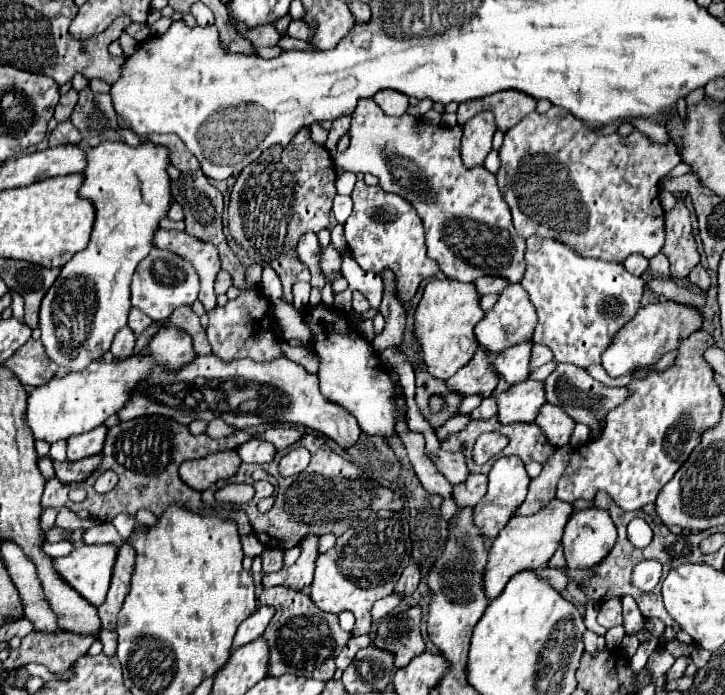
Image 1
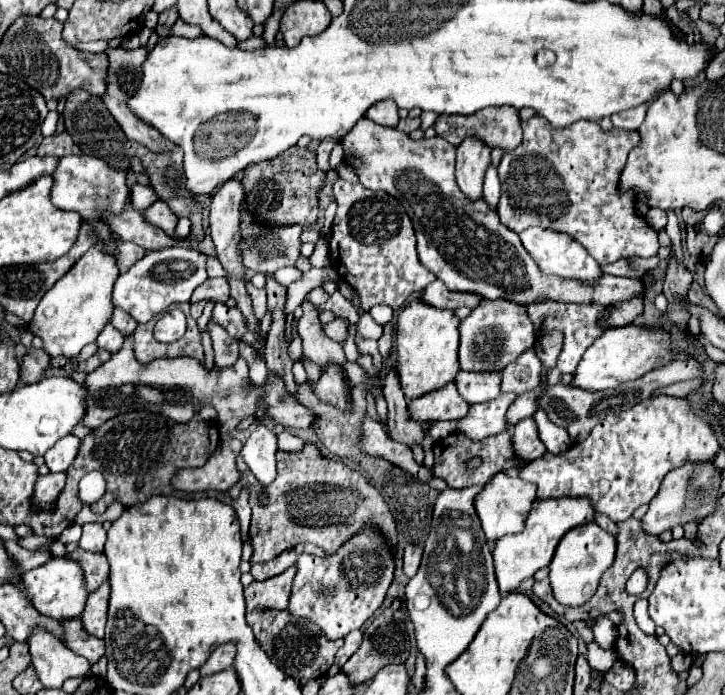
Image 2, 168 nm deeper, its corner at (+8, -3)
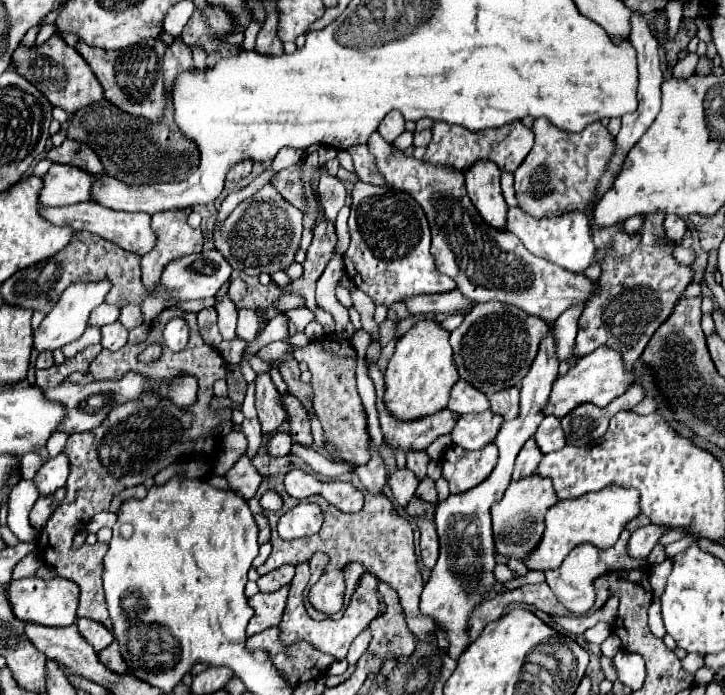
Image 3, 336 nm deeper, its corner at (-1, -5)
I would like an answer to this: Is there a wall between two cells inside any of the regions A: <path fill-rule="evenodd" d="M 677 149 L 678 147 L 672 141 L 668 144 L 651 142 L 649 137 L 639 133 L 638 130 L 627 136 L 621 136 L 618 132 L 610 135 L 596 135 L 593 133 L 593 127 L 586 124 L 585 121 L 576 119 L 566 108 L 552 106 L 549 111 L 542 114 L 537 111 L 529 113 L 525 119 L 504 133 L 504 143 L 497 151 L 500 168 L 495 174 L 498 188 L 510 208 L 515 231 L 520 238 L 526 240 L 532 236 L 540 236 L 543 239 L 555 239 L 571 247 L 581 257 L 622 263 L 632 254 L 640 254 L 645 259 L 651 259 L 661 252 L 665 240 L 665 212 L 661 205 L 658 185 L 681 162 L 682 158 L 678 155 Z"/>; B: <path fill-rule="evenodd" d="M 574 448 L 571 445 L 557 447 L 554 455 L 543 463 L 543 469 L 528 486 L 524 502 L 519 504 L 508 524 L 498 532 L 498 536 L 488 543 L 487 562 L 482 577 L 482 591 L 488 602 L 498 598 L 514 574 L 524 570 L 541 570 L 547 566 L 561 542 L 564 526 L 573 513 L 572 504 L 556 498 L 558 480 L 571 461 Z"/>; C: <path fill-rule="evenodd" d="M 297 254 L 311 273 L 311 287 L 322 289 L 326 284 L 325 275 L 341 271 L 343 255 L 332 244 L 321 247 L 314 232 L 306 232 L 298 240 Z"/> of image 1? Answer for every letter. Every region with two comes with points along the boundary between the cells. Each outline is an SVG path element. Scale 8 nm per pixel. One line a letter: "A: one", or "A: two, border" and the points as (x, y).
A: one
B: two, border (555, 498), (552, 498), (534, 514), (513, 516)
C: two, border (323, 247), (320, 250), (320, 268), (325, 274)

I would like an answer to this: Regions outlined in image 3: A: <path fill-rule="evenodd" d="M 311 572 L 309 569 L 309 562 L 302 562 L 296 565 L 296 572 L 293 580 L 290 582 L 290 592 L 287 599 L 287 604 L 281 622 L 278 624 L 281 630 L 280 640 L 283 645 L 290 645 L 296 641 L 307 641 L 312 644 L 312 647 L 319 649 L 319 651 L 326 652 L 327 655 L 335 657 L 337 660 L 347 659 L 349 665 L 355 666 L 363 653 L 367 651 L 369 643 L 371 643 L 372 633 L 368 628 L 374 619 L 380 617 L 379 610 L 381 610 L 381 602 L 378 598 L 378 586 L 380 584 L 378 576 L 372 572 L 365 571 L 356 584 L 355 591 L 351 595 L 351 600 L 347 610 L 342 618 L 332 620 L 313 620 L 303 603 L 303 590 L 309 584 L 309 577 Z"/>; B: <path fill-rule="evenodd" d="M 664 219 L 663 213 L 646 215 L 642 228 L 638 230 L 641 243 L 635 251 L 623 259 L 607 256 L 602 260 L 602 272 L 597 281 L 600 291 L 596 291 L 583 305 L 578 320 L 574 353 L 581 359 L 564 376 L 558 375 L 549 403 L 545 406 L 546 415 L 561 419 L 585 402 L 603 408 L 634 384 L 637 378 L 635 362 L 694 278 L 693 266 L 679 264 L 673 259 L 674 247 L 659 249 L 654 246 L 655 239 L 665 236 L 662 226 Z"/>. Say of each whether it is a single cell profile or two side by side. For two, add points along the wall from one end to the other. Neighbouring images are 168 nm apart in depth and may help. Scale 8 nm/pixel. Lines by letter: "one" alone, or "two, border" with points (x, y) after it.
A: two, border (367, 628), (350, 644), (346, 657)
B: two, border (580, 357), (597, 347), (608, 345), (621, 353), (625, 367), (628, 370), (633, 369)

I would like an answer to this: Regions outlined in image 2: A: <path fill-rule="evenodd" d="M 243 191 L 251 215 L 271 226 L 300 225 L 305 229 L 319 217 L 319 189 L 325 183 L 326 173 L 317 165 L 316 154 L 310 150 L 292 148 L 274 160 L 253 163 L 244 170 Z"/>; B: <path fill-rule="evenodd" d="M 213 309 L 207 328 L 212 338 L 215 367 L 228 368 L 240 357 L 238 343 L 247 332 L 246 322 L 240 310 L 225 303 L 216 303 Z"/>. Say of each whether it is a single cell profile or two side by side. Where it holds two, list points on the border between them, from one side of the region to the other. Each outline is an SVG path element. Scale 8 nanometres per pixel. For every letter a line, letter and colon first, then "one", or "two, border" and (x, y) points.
A: one
B: two, border (211, 321), (214, 320), (227, 333), (238, 339)

